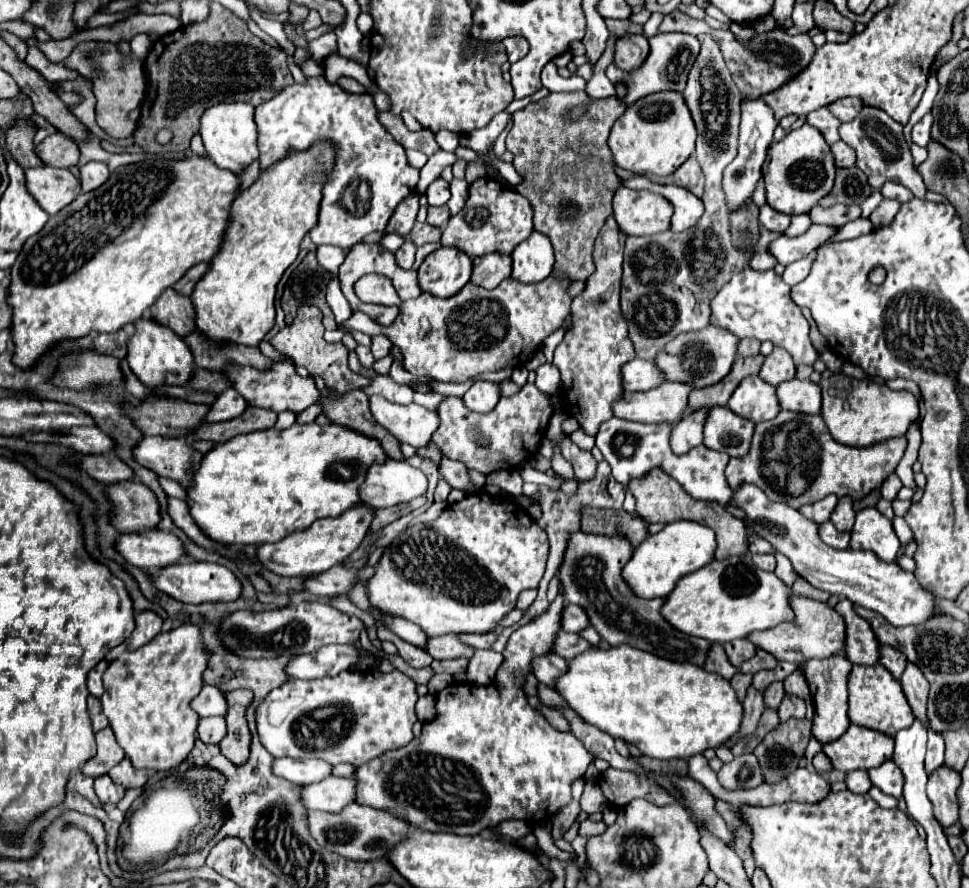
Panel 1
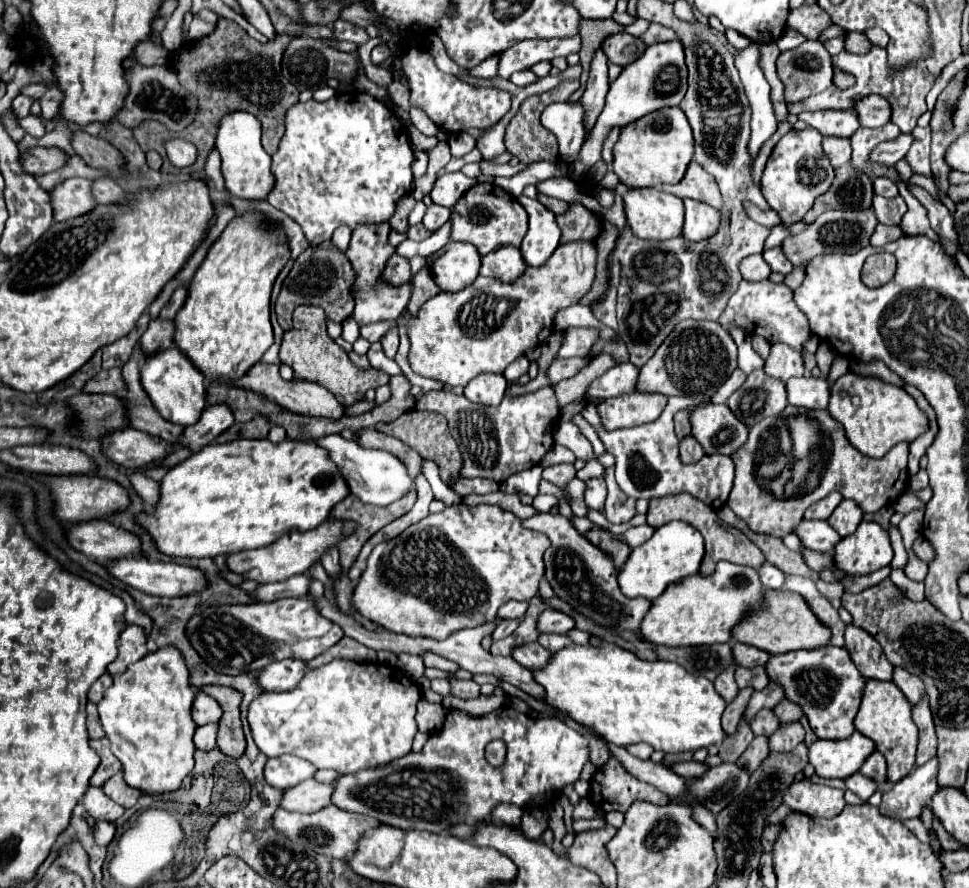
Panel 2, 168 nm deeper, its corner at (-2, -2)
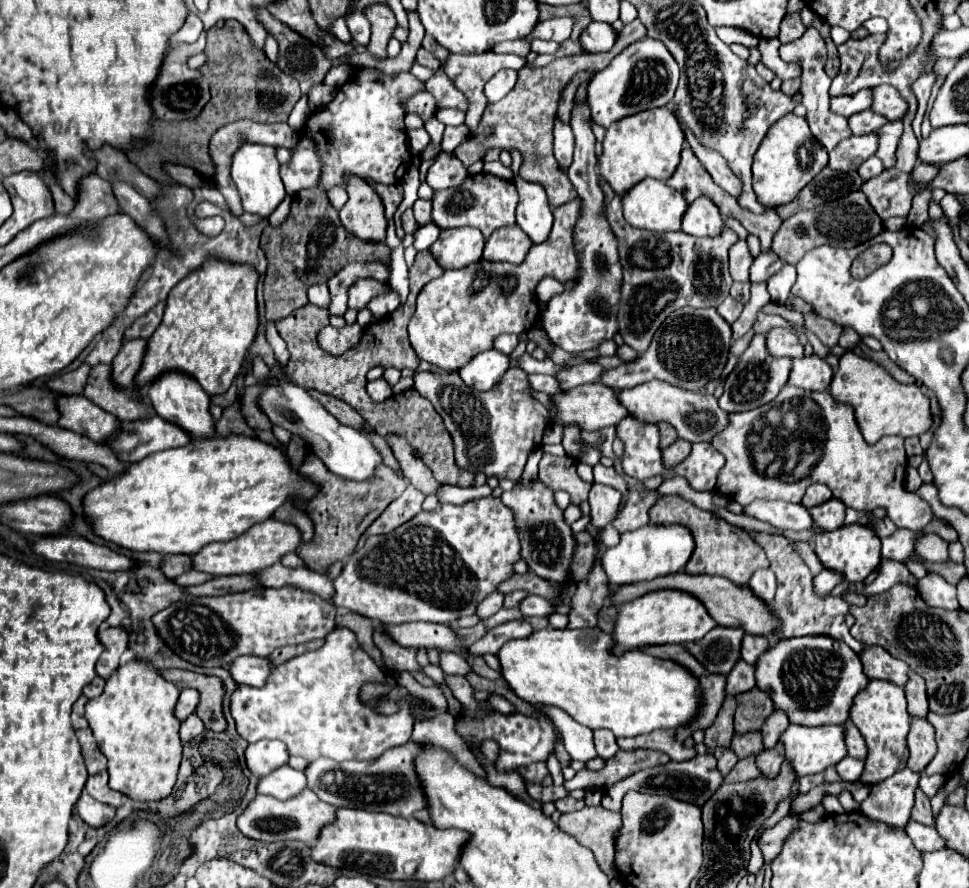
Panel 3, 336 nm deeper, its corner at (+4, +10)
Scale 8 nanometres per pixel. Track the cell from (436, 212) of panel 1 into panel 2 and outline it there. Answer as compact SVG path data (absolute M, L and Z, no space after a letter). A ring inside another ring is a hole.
M432 204L432 206L426 210L426 216L424 216L422 222L424 222L424 226L426 226L430 232L434 232L434 230L438 230L442 224L446 224L448 218L450 218L450 210L448 210L448 208Z

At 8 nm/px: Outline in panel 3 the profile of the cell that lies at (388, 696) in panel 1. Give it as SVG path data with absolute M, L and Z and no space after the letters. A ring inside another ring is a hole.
M336 628L328 634L322 648L314 652L306 652L302 656L296 656L280 666L274 668L272 676L268 678L266 686L254 688L254 686L238 686L238 690L232 694L230 712L236 720L238 734L248 742L258 740L282 740L288 746L288 752L292 756L302 756L308 762L318 758L330 758L336 762L346 760L374 760L382 752L394 746L402 746L410 740L414 718L408 710L408 700L398 700L398 712L386 716L380 714L374 706L368 706L360 700L360 690L366 682L386 682L386 674L376 666L376 662L358 646L356 636L348 628Z

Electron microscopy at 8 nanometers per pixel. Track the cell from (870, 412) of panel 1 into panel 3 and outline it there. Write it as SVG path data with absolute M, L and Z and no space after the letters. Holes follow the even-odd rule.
M846 352L844 356L840 356L838 370L834 372L834 378L830 384L830 394L838 402L854 408L856 422L868 444L874 444L888 434L896 434L902 438L920 436L932 426L930 402L922 394L920 386L916 384L906 386L896 382L880 364L876 364L874 360L856 356L854 352Z

